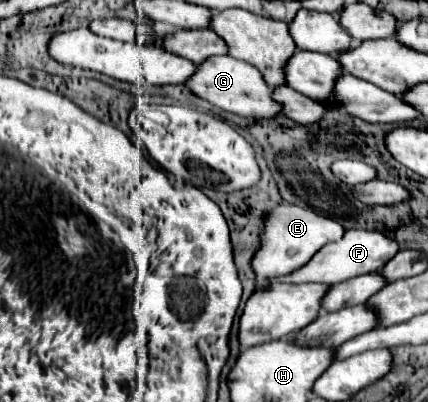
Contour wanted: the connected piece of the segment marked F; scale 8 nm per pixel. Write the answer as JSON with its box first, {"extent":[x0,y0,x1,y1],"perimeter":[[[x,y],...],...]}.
{"extent":[275,228,399,284],"perimeter":[[[351,228],[345,232],[345,236],[339,242],[331,242],[327,246],[323,246],[323,250],[319,250],[309,264],[305,264],[303,268],[299,268],[295,274],[289,274],[285,278],[275,278],[281,282],[325,282],[325,284],[339,284],[345,282],[349,278],[361,276],[361,274],[371,274],[371,272],[379,272],[397,252],[399,252],[399,244],[397,240],[393,240],[391,236],[379,232],[379,230],[357,230]]]}

